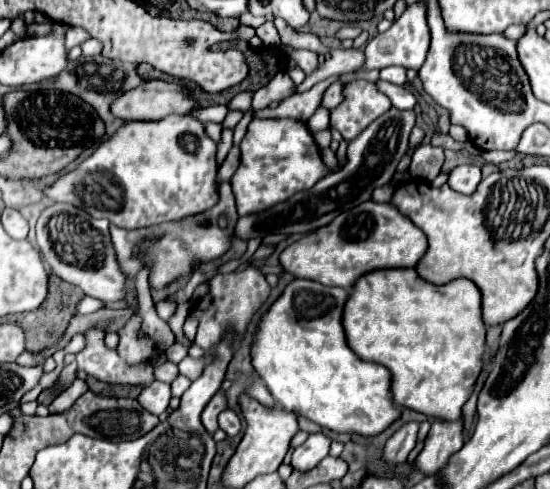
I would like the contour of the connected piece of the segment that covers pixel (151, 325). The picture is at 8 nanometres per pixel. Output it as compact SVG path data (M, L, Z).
M143 268L137 272L137 294L139 294L139 316L143 322L143 330L147 336L153 336L155 342L159 342L161 350L167 350L173 340L175 334L171 332L169 324L165 320L161 320L155 312L153 300L151 300L151 292L149 292L149 268Z

